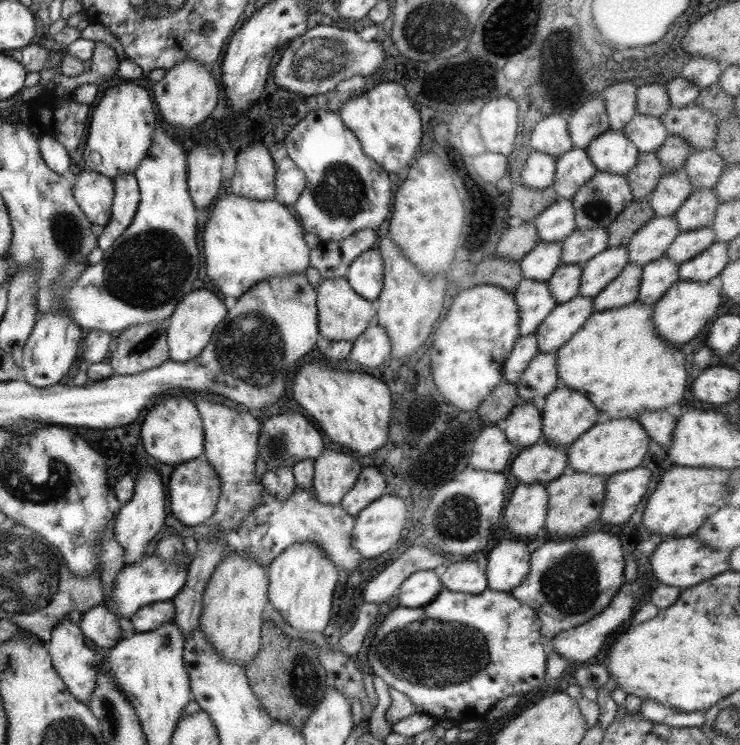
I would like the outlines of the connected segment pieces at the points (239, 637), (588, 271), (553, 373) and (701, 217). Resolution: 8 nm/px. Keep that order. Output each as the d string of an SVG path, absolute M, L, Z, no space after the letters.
M227 551L211 573L203 591L202 610L198 626L203 637L225 661L233 661L239 667L257 654L262 627L261 611L268 604L267 572L253 557L245 553Z
M627 246L605 248L582 265L578 295L592 299L627 264Z
M537 353L516 383L516 390L521 401L531 400L541 402L551 390L559 386L557 370L555 370L556 353Z
M713 189L693 190L673 215L678 232L710 227L718 204Z

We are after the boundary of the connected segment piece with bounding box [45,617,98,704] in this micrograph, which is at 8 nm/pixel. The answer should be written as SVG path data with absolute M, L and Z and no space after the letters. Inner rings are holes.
M63 617L53 629L51 638L45 643L45 648L51 656L51 664L59 679L65 684L67 691L83 704L87 704L91 692L96 686L96 664L97 653L91 651L83 643L83 634L80 628L71 622L67 617Z

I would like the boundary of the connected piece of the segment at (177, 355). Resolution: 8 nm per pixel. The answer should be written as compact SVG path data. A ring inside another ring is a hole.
M202 288L186 294L167 318L168 358L173 362L185 362L197 357L209 343L215 325L219 324L226 314L227 308L212 291Z

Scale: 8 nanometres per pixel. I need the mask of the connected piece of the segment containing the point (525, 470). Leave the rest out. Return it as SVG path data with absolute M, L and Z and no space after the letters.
M535 442L535 444L524 448L512 457L509 474L515 476L520 484L539 482L545 485L551 479L559 478L559 475L564 472L567 464L566 452L567 447L565 446L557 446L557 444L551 444L551 442Z

